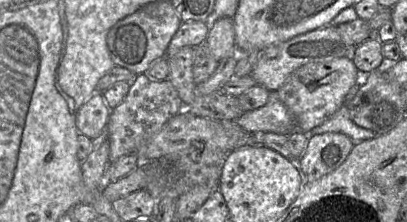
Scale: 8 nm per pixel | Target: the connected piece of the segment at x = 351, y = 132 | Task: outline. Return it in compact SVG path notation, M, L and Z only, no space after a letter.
M360 81L349 90L344 104L321 125L313 128L309 135L319 135L328 132L343 133L354 143L377 137L378 134L376 132L356 125L349 116L347 104L354 98L359 87Z

